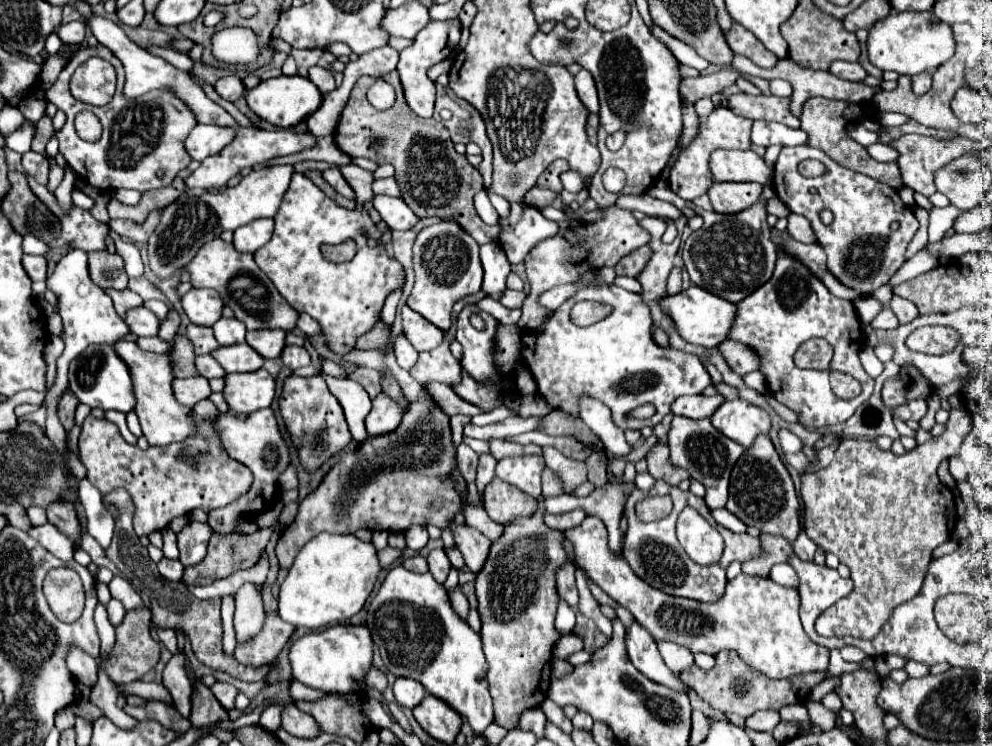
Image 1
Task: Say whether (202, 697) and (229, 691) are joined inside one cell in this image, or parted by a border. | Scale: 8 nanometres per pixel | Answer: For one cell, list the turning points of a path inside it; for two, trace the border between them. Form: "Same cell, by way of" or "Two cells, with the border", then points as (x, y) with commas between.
Two cells, with the border (210, 688), (212, 694), (214, 694), (214, 696), (216, 697), (216, 700), (218, 700), (218, 702), (220, 702), (220, 704), (228, 711)

